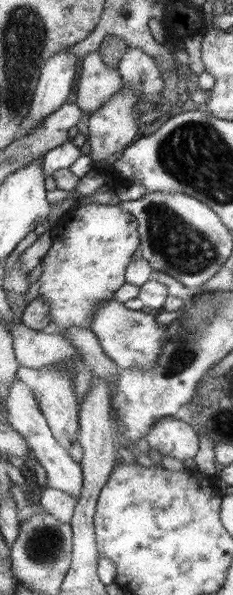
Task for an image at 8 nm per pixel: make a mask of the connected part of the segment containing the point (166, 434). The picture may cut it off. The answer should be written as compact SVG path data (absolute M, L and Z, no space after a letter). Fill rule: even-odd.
M161 417L144 434L148 447L173 459L191 459L199 449L196 431L175 417Z

